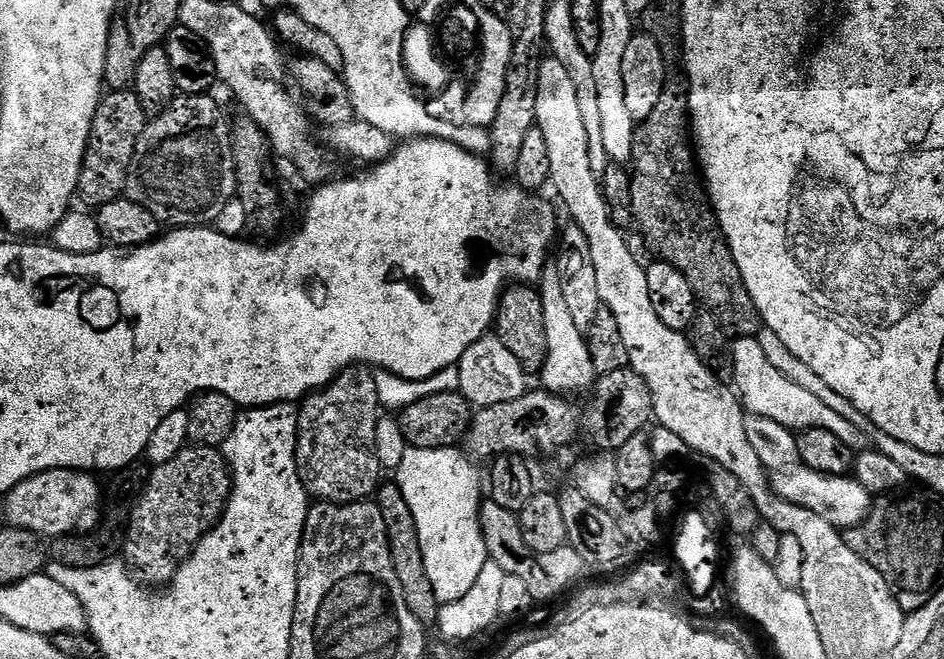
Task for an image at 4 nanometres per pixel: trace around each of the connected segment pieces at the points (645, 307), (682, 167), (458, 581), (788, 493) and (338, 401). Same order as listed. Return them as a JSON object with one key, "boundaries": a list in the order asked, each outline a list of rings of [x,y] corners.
{"boundaries":[[[[584,188],[584,192],[572,192],[572,196],[576,196],[576,200],[572,200],[572,206],[566,210],[567,215],[576,219],[573,220],[575,225],[583,230],[584,236],[588,239],[588,245],[592,250],[592,261],[598,274],[598,288],[603,307],[618,318],[618,324],[630,349],[631,367],[637,374],[646,378],[652,389],[652,397],[656,402],[654,416],[659,427],[678,434],[693,453],[701,452],[702,455],[709,456],[709,461],[730,470],[750,490],[762,487],[766,484],[766,476],[764,480],[766,469],[748,437],[748,420],[741,397],[705,364],[685,333],[670,330],[670,326],[666,326],[666,322],[660,317],[656,301],[652,299],[647,267],[636,261],[636,256],[628,245],[626,238],[628,236],[616,228],[612,220],[613,209],[610,207],[610,200],[600,200],[600,192],[588,192],[588,188]]],[[[665,94],[658,102],[658,106],[654,106],[654,114],[650,114],[650,118],[639,125],[634,153],[635,164],[634,220],[638,228],[640,224],[649,246],[657,252],[655,255],[668,264],[673,264],[675,268],[682,270],[682,274],[686,274],[686,278],[690,278],[703,307],[705,304],[709,308],[707,311],[713,317],[716,315],[715,319],[725,329],[733,333],[740,332],[736,334],[744,338],[759,337],[762,331],[760,311],[754,298],[748,293],[748,287],[742,278],[738,262],[730,250],[728,239],[724,236],[724,231],[720,229],[720,220],[716,216],[716,209],[712,207],[704,177],[698,167],[698,152],[694,147],[694,133],[690,127],[687,95]]],[[[415,448],[409,449],[400,469],[400,485],[403,496],[408,500],[415,514],[416,525],[421,532],[427,578],[433,584],[436,599],[445,604],[454,603],[463,598],[475,586],[486,565],[490,562],[487,535],[482,521],[482,488],[486,482],[475,464],[461,451],[455,448]]],[[[799,463],[790,468],[781,468],[773,476],[776,477],[773,480],[771,477],[770,484],[776,487],[776,492],[780,495],[777,497],[781,501],[794,504],[797,508],[805,508],[838,529],[856,528],[873,515],[873,493],[868,492],[866,486],[859,484],[851,475],[831,476]]],[[[368,366],[345,368],[327,388],[307,397],[306,405],[312,415],[312,453],[306,468],[312,471],[311,491],[315,495],[317,492],[324,502],[353,504],[375,497],[380,491],[386,469],[377,448],[382,431],[377,377]]]]}

